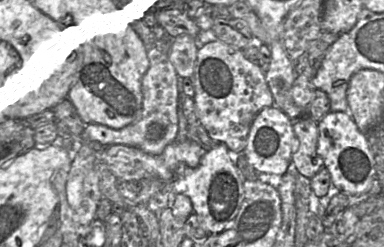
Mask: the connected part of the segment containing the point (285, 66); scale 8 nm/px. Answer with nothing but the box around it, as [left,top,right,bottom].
[265,40,307,121]

